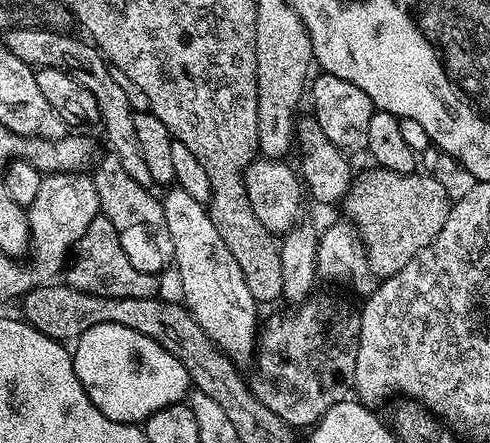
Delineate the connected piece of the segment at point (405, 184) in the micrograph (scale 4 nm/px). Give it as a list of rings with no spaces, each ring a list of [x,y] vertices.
[[[370,166],[367,172],[362,172],[350,181],[350,188],[346,196],[340,201],[340,208],[346,211],[345,219],[353,225],[366,248],[367,262],[375,277],[385,278],[394,276],[424,246],[428,246],[440,234],[444,222],[450,213],[451,199],[445,193],[444,187],[433,174],[418,176],[417,171],[408,174],[396,174],[387,168]]]

